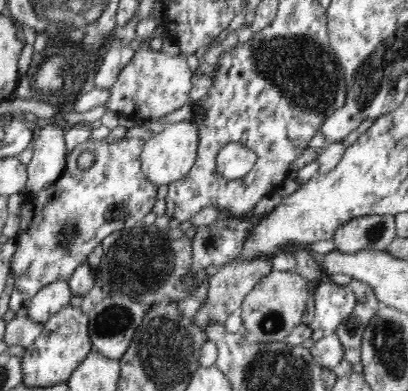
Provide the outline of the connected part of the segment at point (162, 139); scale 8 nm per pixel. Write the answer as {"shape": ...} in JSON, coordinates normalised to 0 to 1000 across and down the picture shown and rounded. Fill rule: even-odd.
{"shape":[[[456,304],[426,317],[407,317],[397,338],[373,345],[355,361],[346,396],[346,430],[353,453],[382,478],[417,473],[444,460],[471,435],[485,399],[485,327],[483,320]]]}

